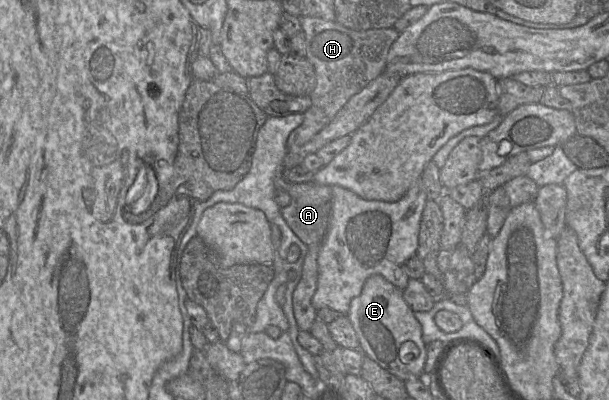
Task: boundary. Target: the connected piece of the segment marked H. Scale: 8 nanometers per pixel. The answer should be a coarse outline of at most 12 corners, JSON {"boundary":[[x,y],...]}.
{"boundary":[[300,17],[331,120],[384,72],[400,33]]}

